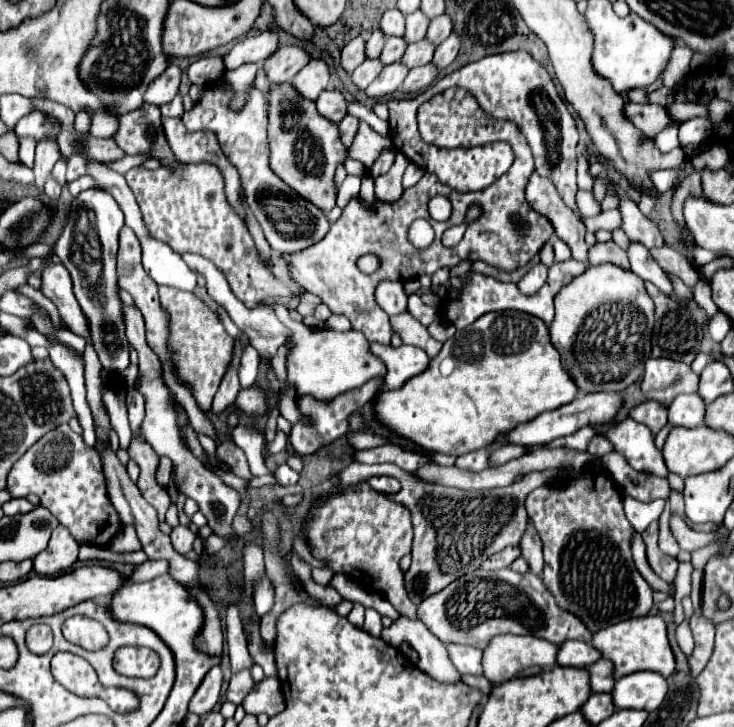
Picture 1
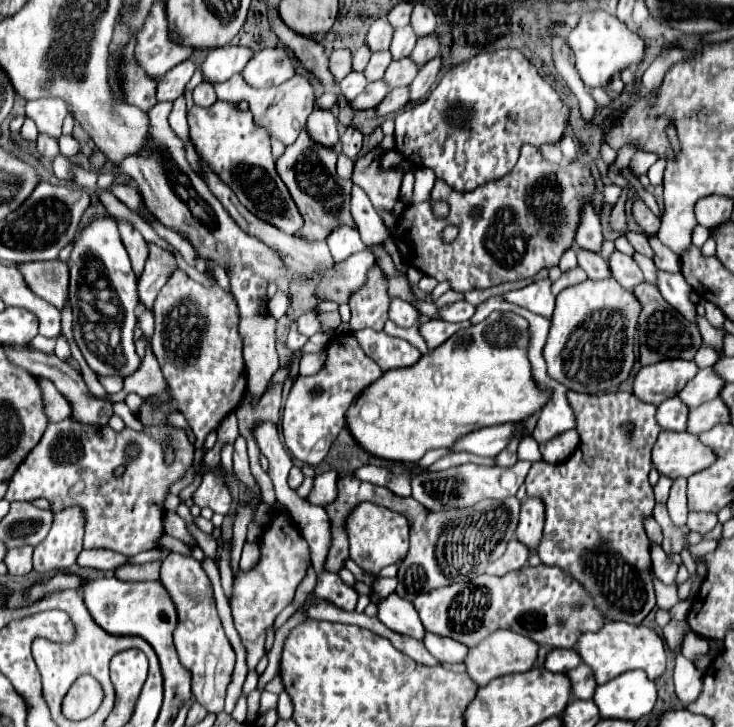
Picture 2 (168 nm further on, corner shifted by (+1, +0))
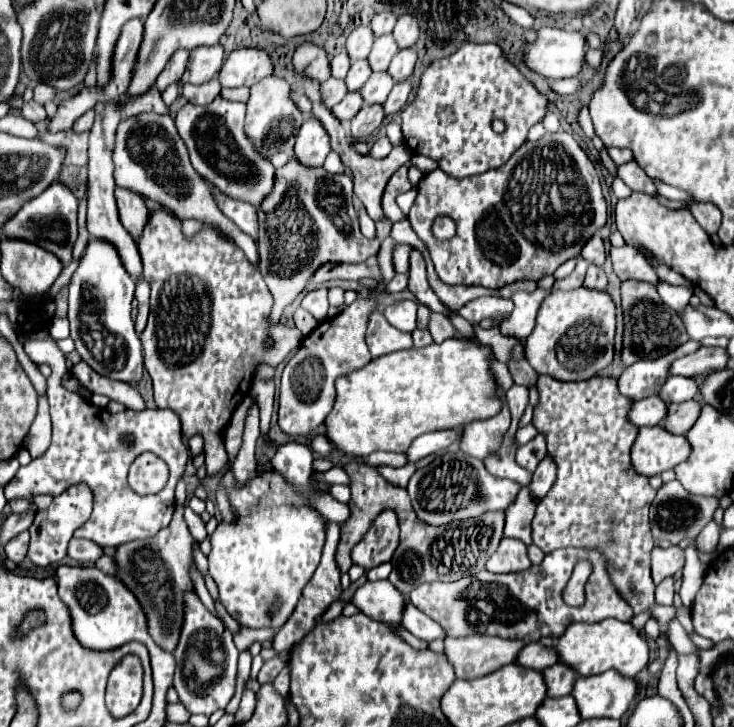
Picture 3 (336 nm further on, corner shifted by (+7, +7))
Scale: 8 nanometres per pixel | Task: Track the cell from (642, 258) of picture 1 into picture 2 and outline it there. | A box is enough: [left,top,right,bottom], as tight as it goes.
[657,269,695,321]

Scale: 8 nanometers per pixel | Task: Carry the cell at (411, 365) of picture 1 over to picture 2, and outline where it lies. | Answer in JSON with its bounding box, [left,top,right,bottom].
[335,323,421,371]

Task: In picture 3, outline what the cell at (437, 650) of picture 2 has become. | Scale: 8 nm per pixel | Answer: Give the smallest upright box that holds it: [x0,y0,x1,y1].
[401,598,445,642]

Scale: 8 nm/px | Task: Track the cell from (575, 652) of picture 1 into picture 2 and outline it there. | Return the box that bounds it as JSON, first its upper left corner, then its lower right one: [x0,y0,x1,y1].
[545,649,581,673]

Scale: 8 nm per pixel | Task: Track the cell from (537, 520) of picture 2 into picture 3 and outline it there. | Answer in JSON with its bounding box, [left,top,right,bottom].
[529,454,557,500]

